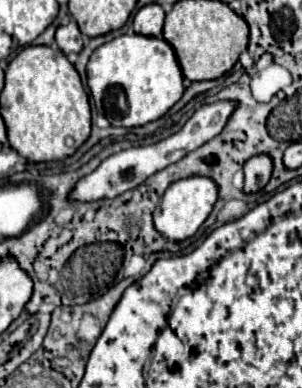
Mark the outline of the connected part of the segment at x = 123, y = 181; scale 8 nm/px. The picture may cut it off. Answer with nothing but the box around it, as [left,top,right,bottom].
[68,101,236,203]

